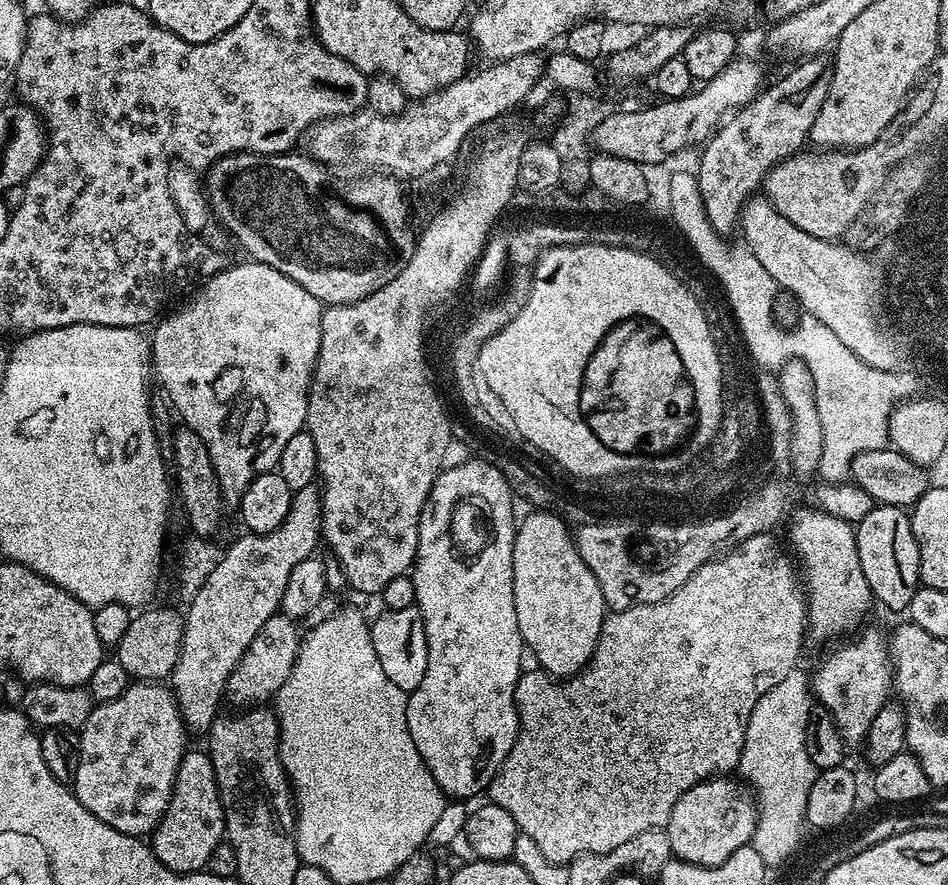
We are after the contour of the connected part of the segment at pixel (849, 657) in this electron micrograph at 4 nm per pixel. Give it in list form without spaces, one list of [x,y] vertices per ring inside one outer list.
[[[868,628],[861,636],[837,646],[824,656],[824,661],[810,676],[810,687],[815,699],[834,718],[845,745],[863,745],[878,712],[890,700],[894,688],[890,644],[876,628]]]

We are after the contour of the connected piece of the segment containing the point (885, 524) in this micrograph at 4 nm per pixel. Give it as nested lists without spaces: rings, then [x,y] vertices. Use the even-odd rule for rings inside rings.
[[[895,504],[873,506],[870,514],[855,525],[859,561],[875,603],[903,613],[920,583],[920,551],[912,533],[909,513]]]

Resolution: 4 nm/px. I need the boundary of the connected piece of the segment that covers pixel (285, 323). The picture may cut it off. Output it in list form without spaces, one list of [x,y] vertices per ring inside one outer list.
[[[247,263],[236,264],[233,268],[225,267],[216,275],[207,277],[199,285],[200,293],[193,300],[186,301],[177,312],[170,313],[164,321],[161,319],[151,329],[153,332],[150,332],[151,367],[154,369],[154,376],[160,379],[160,384],[164,387],[169,402],[176,407],[177,414],[184,419],[181,421],[190,430],[194,430],[194,434],[198,434],[198,438],[202,438],[202,442],[206,442],[206,450],[210,454],[210,462],[220,487],[223,507],[225,509],[232,508],[232,510],[239,509],[242,494],[246,494],[246,486],[250,486],[254,477],[260,476],[263,472],[271,472],[277,467],[283,446],[289,442],[290,438],[293,438],[294,434],[298,434],[305,427],[308,388],[312,385],[312,371],[320,349],[320,313],[322,311],[320,300],[314,298],[314,294],[302,290],[302,286],[298,286],[298,282],[294,282],[286,274],[274,270],[269,264]]]

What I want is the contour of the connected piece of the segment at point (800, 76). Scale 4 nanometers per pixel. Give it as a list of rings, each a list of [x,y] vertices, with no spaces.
[[[817,54],[799,63],[777,84],[769,83],[703,145],[700,170],[695,175],[710,224],[716,232],[736,232],[744,205],[761,191],[770,169],[789,160],[809,143],[814,118],[818,118],[818,110],[822,110],[822,102],[826,102],[830,90],[832,60]]]

